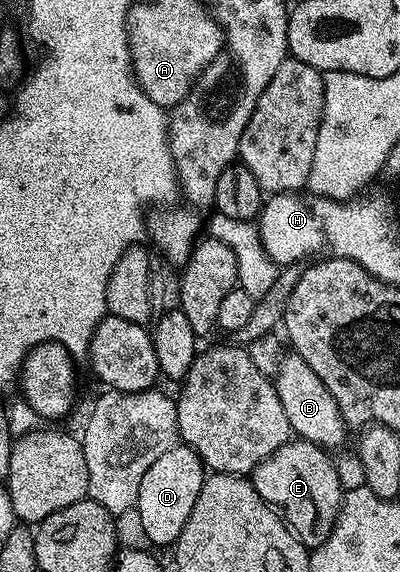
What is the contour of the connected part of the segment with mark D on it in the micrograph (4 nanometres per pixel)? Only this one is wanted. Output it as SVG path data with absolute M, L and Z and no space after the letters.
M184 444L168 449L144 472L138 488L135 515L141 521L142 532L155 545L172 547L176 543L183 532L183 524L187 524L187 516L191 516L191 508L195 508L195 500L199 500L206 477L207 468L201 463L200 456Z

